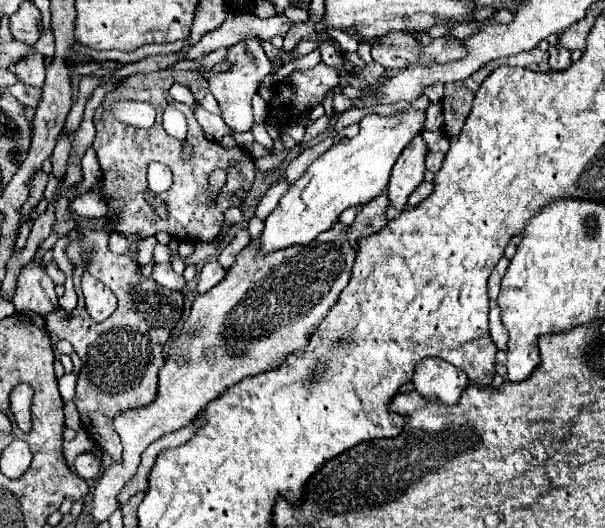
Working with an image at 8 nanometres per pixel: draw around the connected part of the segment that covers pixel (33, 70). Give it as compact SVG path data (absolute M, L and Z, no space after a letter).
M26 56L24 60L20 60L20 64L16 64L16 76L20 82L24 82L28 86L42 88L44 76L46 76L44 58L42 56Z

